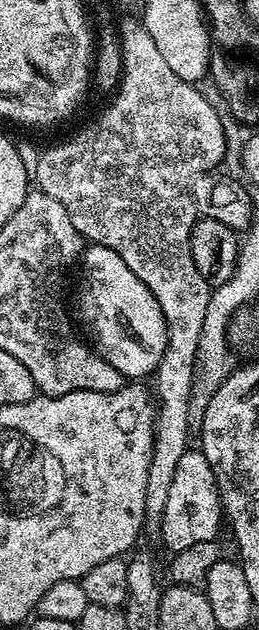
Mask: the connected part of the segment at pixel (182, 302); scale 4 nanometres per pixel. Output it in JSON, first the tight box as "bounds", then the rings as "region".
{"bounds":[34,18,227,533],"region":[[[139,18],[124,19],[120,23],[120,67],[124,70],[124,76],[120,79],[120,88],[112,104],[93,123],[86,124],[69,139],[53,147],[44,147],[39,152],[34,183],[39,190],[54,197],[54,201],[58,201],[66,213],[70,213],[74,229],[78,229],[78,233],[89,244],[114,249],[114,253],[126,261],[126,265],[143,281],[146,289],[154,293],[164,314],[168,326],[168,344],[154,372],[154,395],[158,400],[158,410],[150,473],[146,473],[144,510],[144,531],[156,533],[166,513],[166,496],[174,481],[174,468],[178,466],[182,453],[190,447],[188,402],[192,381],[196,377],[198,337],[202,333],[202,321],[205,320],[206,307],[213,292],[206,277],[198,273],[198,265],[194,265],[194,257],[190,253],[190,237],[198,218],[196,200],[190,188],[199,175],[215,172],[225,162],[227,147],[222,121],[219,120],[214,103],[199,91],[199,86],[182,81],[182,77],[178,77],[178,73],[166,65],[162,53],[158,53],[158,45],[154,45],[154,37],[150,37]]]}

